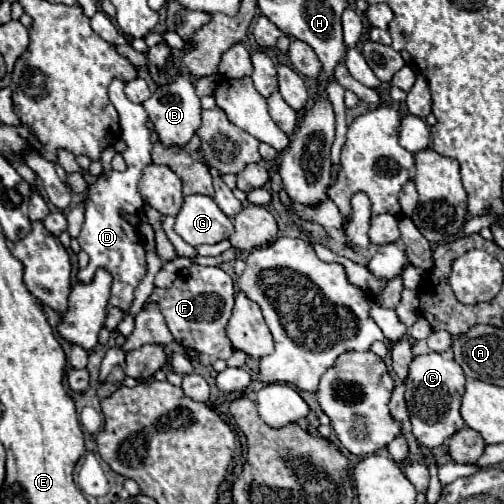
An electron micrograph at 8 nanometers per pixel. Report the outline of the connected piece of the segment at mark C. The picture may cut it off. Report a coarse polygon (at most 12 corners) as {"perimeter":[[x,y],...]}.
{"perimeter":[[438,352],[406,378],[412,434],[442,446],[464,428],[464,372]]}

